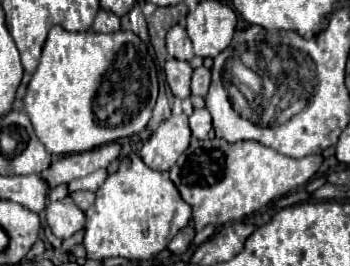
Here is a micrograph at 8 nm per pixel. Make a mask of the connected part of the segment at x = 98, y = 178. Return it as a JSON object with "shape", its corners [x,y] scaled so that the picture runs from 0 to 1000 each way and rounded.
{"shape":[[[277,639],[277,647],[266,647],[266,654],[243,662],[243,669],[209,677],[209,684],[197,684],[197,692],[191,692],[197,729],[203,729],[203,722],[214,722],[214,714],[260,714],[260,722],[271,722],[271,714],[294,692],[300,662],[306,662],[306,647],[300,647],[300,639]]]}

